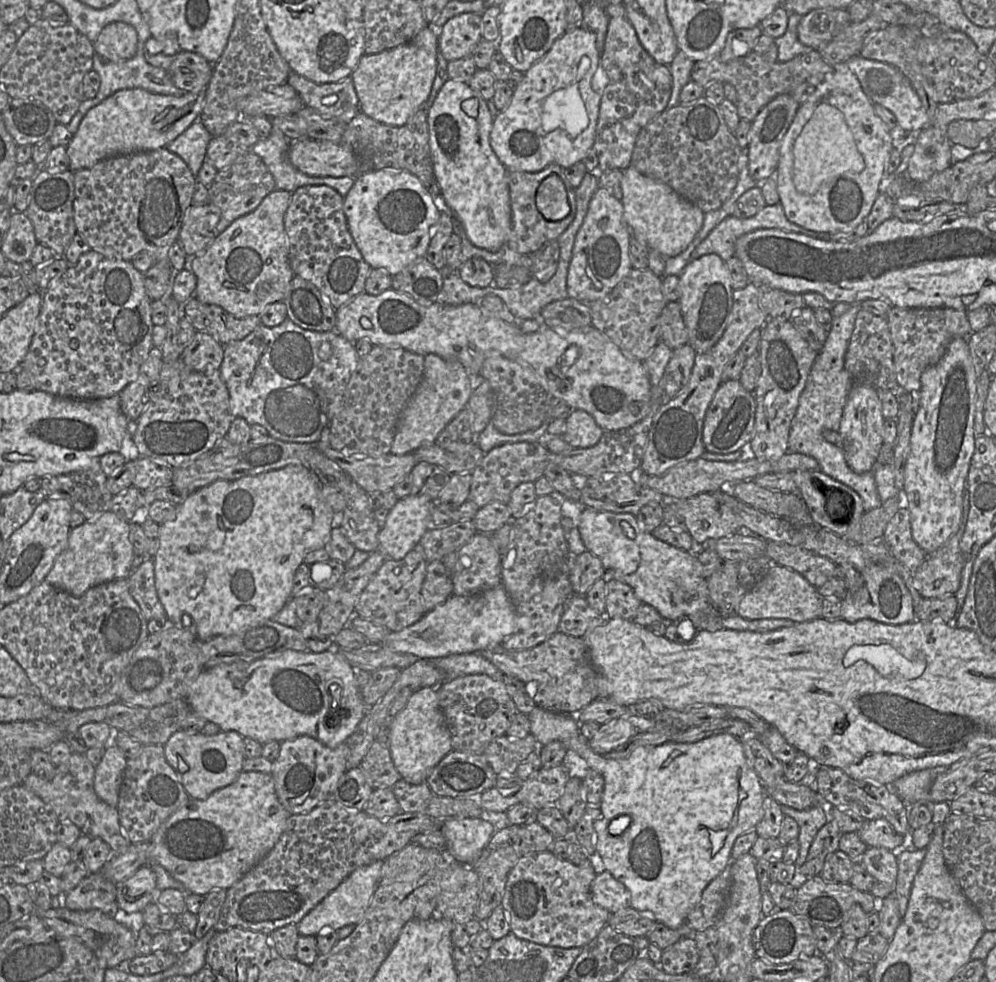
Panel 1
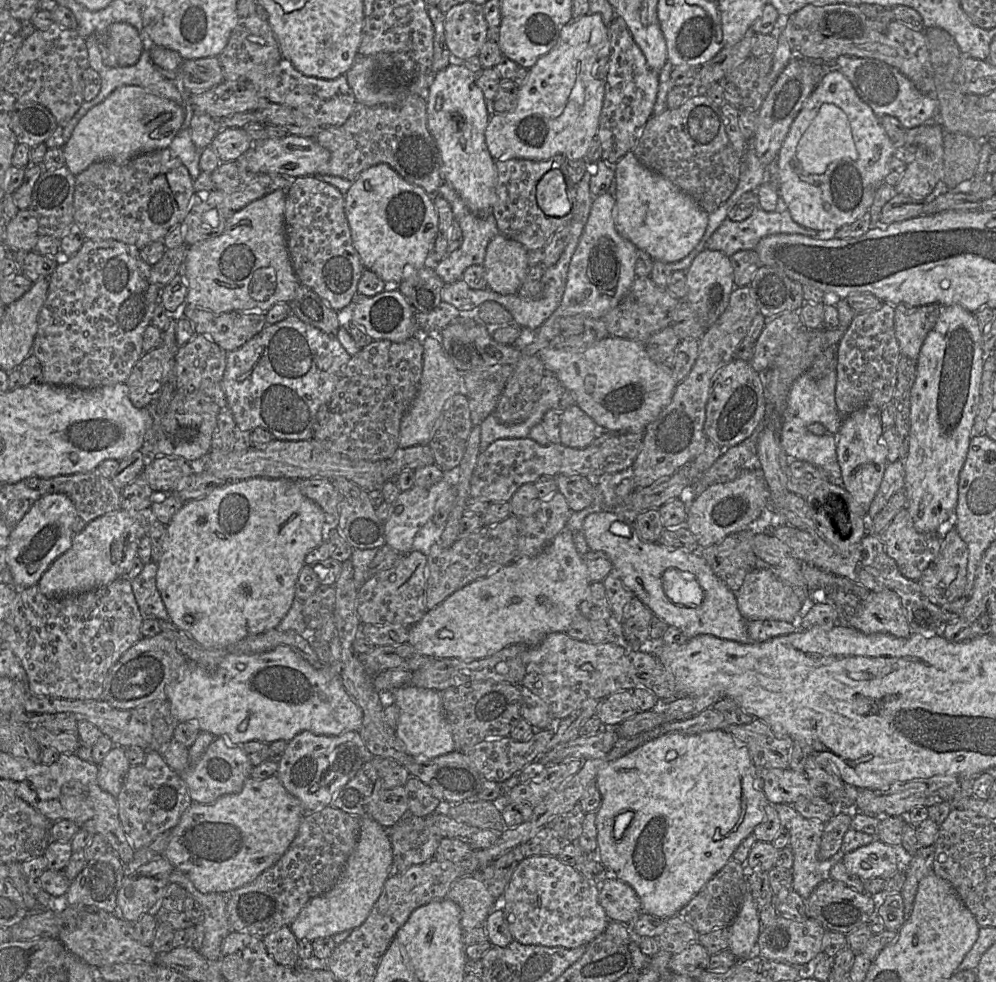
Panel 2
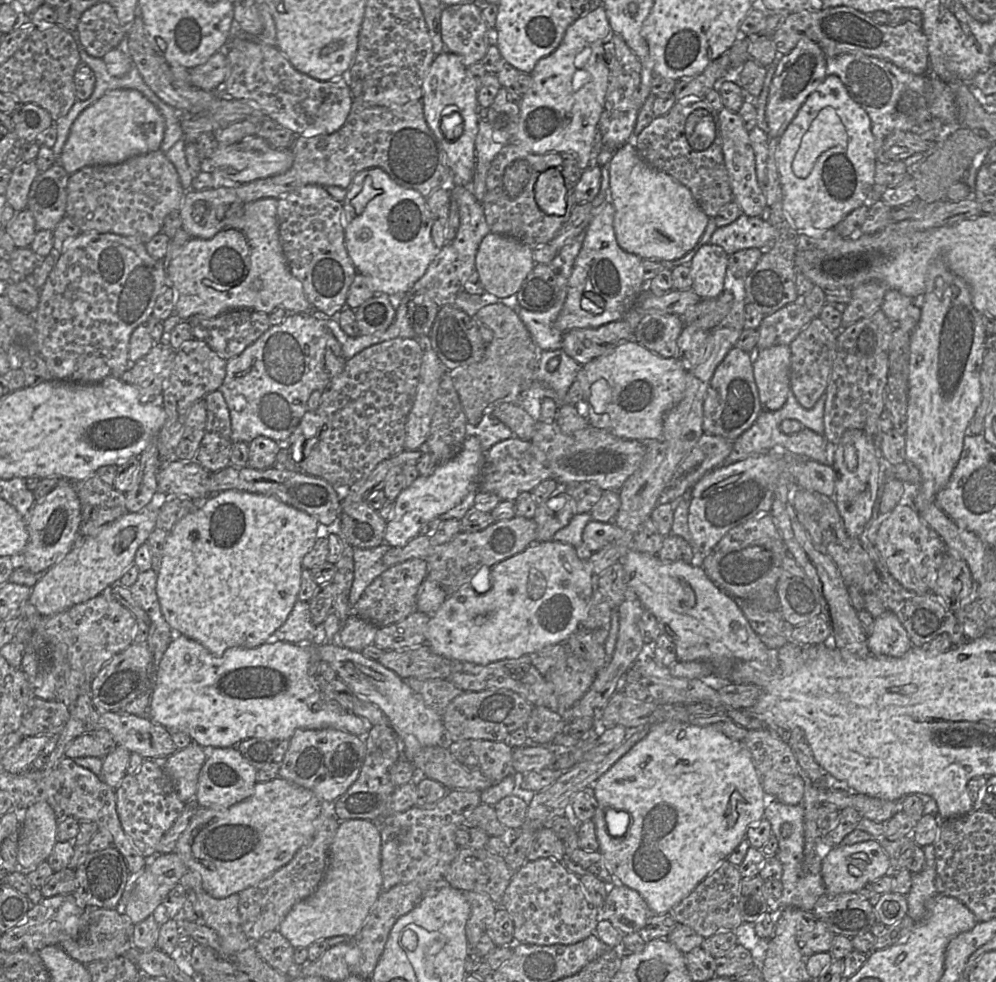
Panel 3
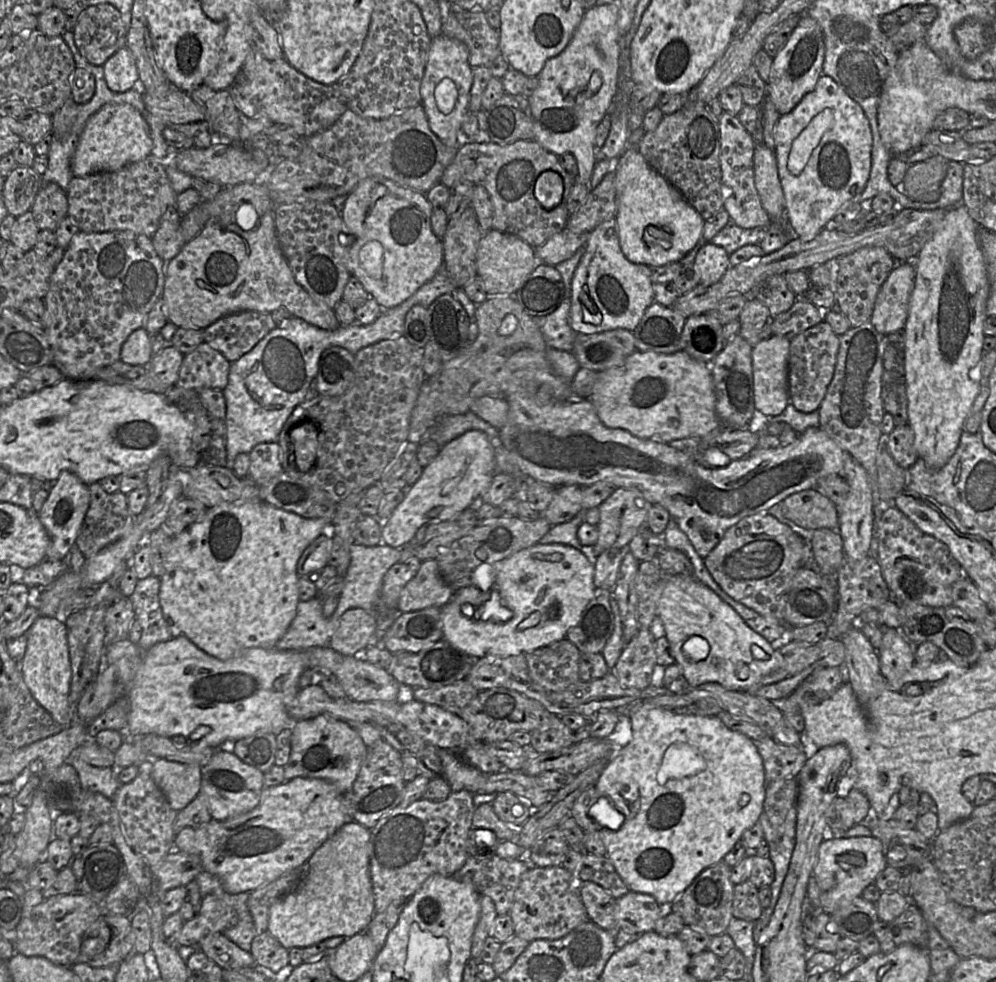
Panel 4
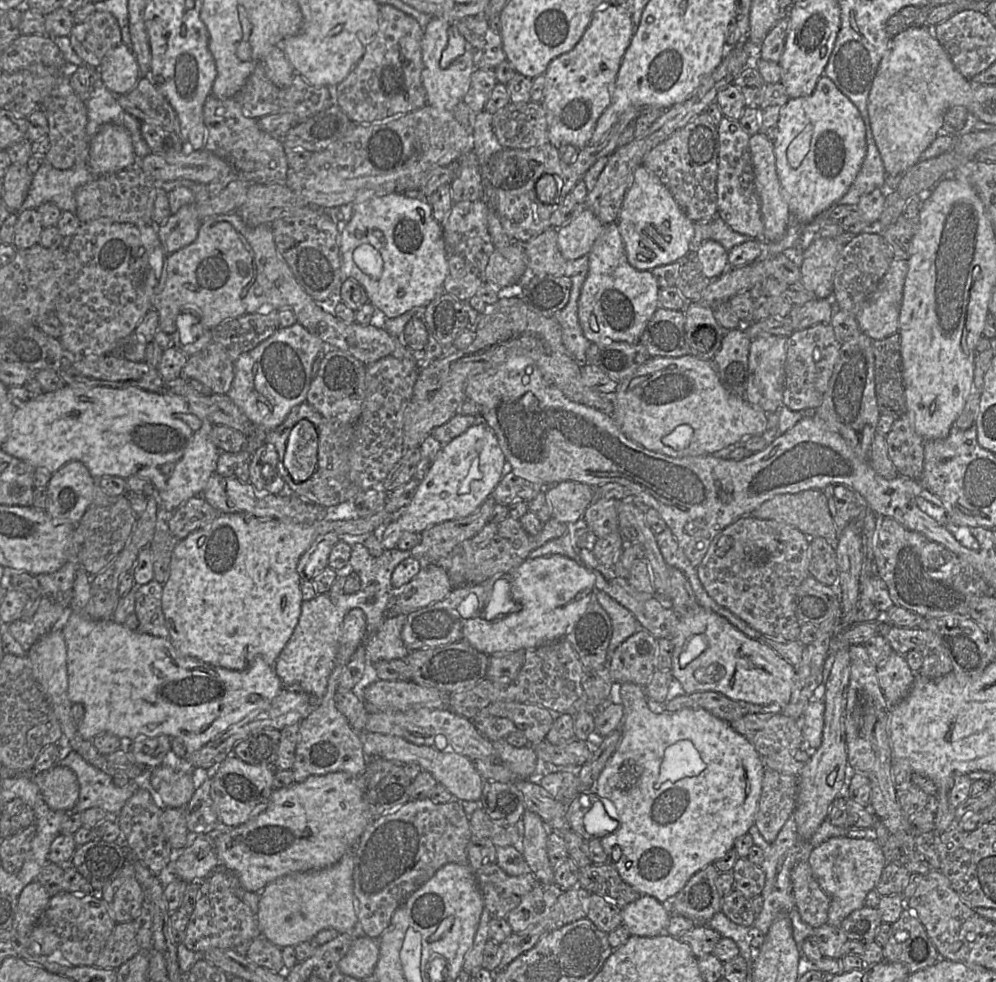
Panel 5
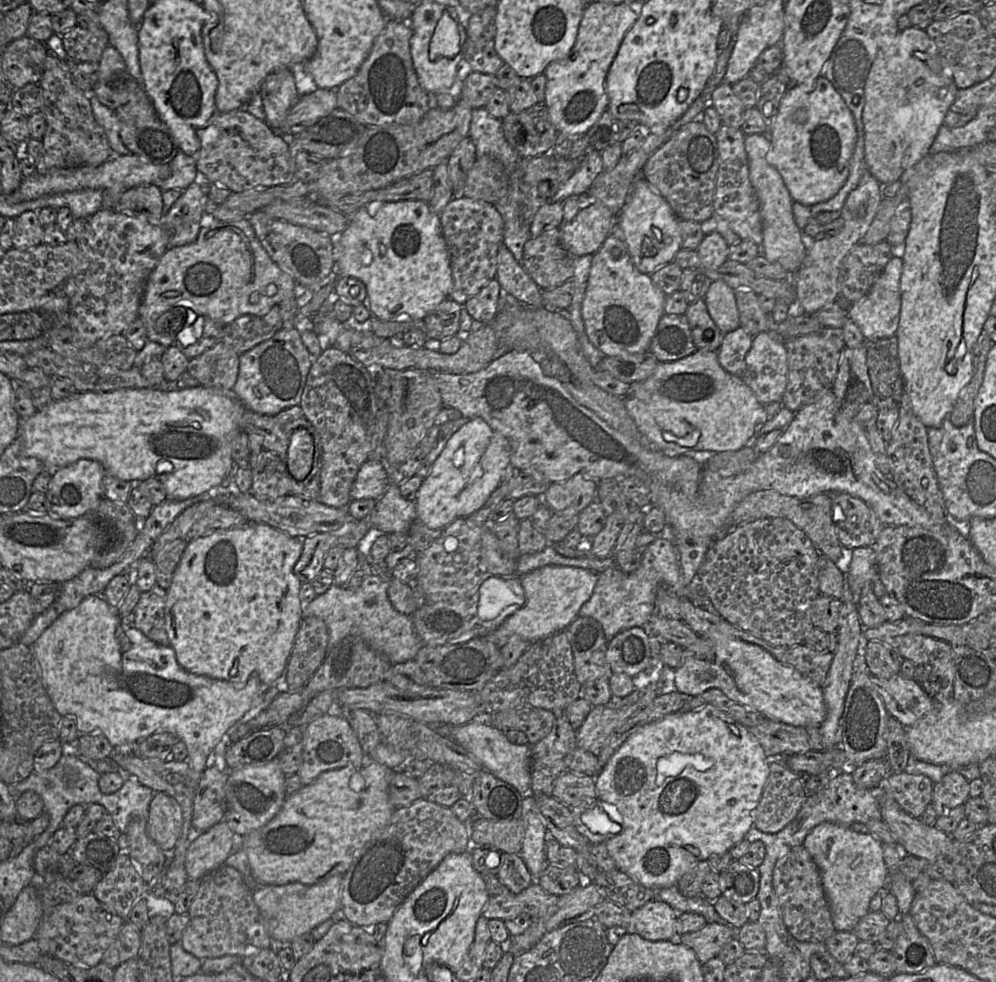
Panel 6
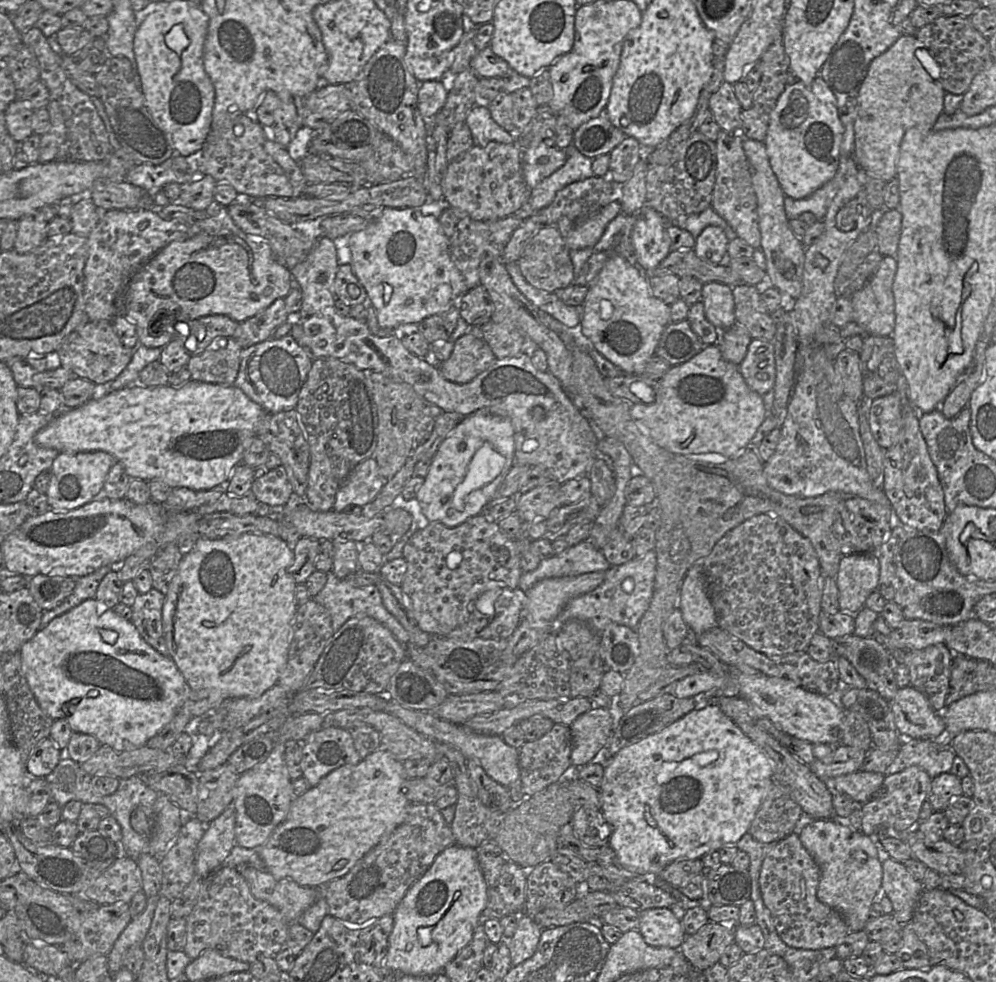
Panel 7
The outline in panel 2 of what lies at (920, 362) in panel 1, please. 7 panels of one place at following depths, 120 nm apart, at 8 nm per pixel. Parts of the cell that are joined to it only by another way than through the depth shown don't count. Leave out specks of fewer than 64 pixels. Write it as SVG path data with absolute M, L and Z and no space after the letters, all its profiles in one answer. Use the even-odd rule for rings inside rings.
M941 304L925 306L894 306L895 336L903 355L915 364L928 333L934 328L942 311Z

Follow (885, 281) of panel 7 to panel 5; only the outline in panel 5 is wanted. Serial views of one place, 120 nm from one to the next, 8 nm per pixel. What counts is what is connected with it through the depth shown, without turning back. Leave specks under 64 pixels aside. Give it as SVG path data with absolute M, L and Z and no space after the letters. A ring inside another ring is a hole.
M893 259L889 268L860 312L855 316L861 332L882 340L899 330L907 260Z

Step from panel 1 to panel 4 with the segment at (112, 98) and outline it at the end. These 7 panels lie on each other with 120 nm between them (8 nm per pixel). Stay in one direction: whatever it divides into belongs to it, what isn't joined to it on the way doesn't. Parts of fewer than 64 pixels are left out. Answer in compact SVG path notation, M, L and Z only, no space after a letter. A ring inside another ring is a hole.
M105 104L88 118L71 160L71 171L75 177L117 171L145 159L152 146L149 126L136 108L129 104Z

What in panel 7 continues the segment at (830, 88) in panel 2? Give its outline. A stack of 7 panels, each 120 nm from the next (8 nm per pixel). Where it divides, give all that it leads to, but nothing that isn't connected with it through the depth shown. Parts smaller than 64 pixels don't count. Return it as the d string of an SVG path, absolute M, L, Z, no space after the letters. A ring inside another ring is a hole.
M818 75L809 86L797 81L785 87L771 112L764 140L785 196L806 198L836 175L843 133L836 98L822 77Z

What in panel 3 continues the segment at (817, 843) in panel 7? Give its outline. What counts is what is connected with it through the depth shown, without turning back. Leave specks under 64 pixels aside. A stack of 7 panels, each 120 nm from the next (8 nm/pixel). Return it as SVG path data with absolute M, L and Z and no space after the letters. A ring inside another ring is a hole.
M871 839L852 845L832 847L822 860L822 878L826 893L836 895L857 892L876 879L891 874L890 859L878 841Z

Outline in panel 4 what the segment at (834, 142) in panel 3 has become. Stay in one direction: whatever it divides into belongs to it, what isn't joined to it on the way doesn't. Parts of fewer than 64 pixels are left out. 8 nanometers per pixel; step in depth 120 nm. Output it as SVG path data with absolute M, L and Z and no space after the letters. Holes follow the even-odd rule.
M826 108L814 116L807 127L793 141L788 158L788 169L793 175L800 175L812 151L819 144L823 134L832 127L833 122L833 112Z

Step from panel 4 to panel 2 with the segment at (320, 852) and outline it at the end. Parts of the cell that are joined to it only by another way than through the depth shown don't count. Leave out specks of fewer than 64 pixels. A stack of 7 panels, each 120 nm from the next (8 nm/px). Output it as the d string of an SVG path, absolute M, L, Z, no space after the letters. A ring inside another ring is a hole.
M361 816L356 846L348 857L340 878L329 891L311 899L303 907L289 925L294 936L299 941L313 942L343 931L352 931L362 925L378 900L385 881L393 874L392 866L393 851L387 830L373 818Z

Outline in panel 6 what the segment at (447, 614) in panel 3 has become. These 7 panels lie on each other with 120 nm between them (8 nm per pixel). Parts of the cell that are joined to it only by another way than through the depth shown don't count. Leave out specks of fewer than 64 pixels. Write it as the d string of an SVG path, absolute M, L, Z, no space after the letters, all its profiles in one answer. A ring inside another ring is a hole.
M556 565L544 566L519 576L525 592L525 603L497 629L484 637L502 647L512 636L521 636L529 642L535 642L566 630L578 617L582 605L591 598L597 580L598 574L590 570Z

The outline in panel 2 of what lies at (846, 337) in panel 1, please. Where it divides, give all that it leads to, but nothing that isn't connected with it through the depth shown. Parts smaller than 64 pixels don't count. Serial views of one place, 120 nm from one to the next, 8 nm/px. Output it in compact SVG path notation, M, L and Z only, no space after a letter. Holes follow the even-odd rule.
M835 368L835 369L831 369L830 372L828 372L825 376L823 376L821 378L813 378L809 374L804 373L797 380L794 381L793 385L790 388L789 394L788 394L786 409L785 409L785 411L783 413L782 430L781 430L780 441L781 441L781 446L782 446L783 450L785 451L786 455L788 456L788 464L789 464L789 458L793 458L793 459L796 459L796 460L799 460L799 461L808 462L808 463L813 464L814 466L822 469L828 475L830 481L832 481L835 484L840 484L841 485L841 470L840 470L840 466L839 466L838 461L837 461L837 453L836 453L837 440L836 440L836 436L834 436L834 435L836 435L839 432L839 430L840 430L840 428L842 426L842 423L844 421L844 418L838 412L836 402L835 402L836 380L837 380L837 372L836 372L836 368ZM813 423L822 424L828 430L828 432L830 434L817 436L817 435L811 433L808 430L808 426L810 424L813 424Z

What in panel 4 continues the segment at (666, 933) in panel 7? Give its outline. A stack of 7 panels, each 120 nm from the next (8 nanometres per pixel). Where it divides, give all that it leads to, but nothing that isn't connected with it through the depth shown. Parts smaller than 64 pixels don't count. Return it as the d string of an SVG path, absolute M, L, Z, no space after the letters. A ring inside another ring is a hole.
M629 891L615 901L615 929L623 929L630 934L654 931L656 922L664 914L665 907L657 903L652 895Z

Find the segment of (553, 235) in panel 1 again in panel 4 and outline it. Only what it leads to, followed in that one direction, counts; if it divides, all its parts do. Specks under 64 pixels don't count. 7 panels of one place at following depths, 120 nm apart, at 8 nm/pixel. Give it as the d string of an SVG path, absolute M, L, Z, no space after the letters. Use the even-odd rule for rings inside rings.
M517 140L510 144L466 141L457 150L445 169L440 182L452 188L461 182L472 182L486 188L493 206L492 229L514 234L532 247L538 247L551 236L566 228L570 214L567 201L575 177L560 164L558 155L545 149L535 140ZM546 170L559 173L564 182L563 197L553 209L544 208L534 195L535 182Z

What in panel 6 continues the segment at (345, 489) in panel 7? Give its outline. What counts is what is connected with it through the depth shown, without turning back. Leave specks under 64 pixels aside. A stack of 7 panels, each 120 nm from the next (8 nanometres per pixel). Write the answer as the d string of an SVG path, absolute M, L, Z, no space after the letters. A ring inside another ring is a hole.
M367 459L360 467L350 490L351 500L378 500L389 485L386 465L382 461Z

